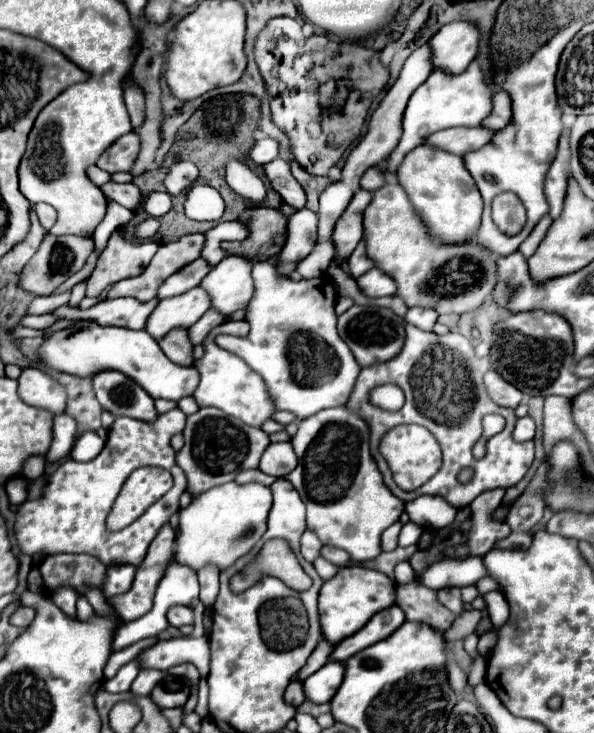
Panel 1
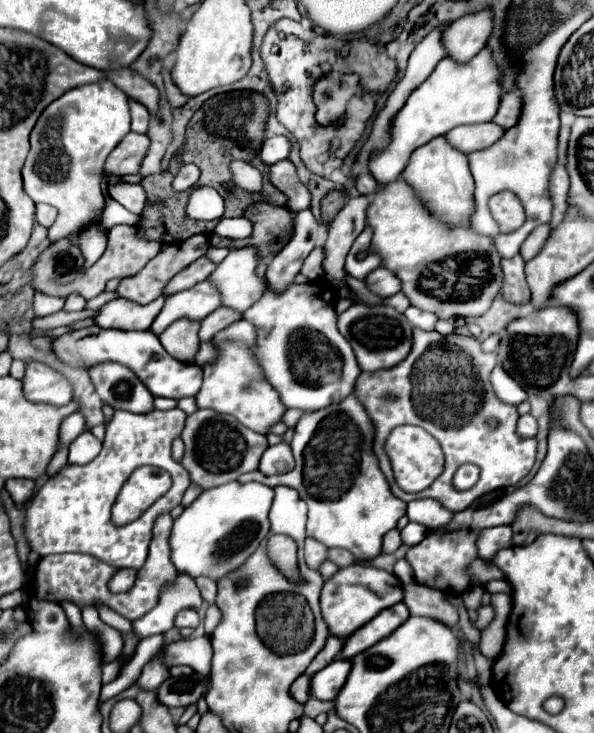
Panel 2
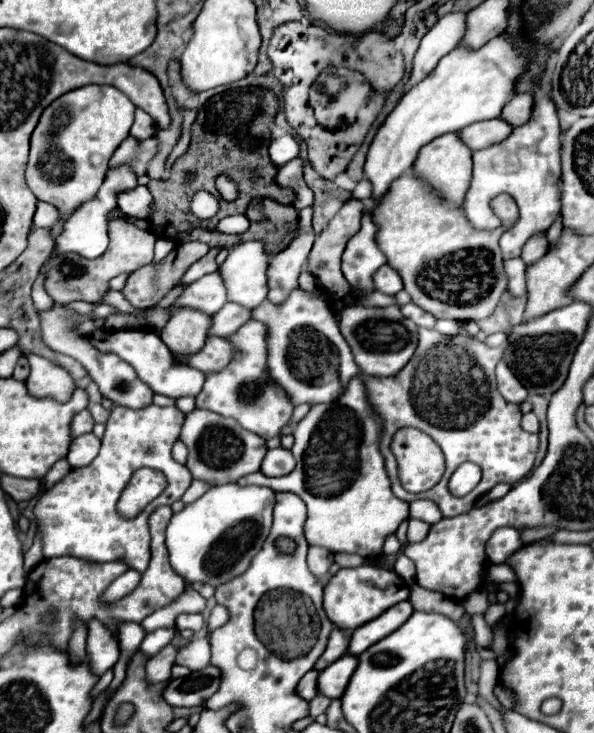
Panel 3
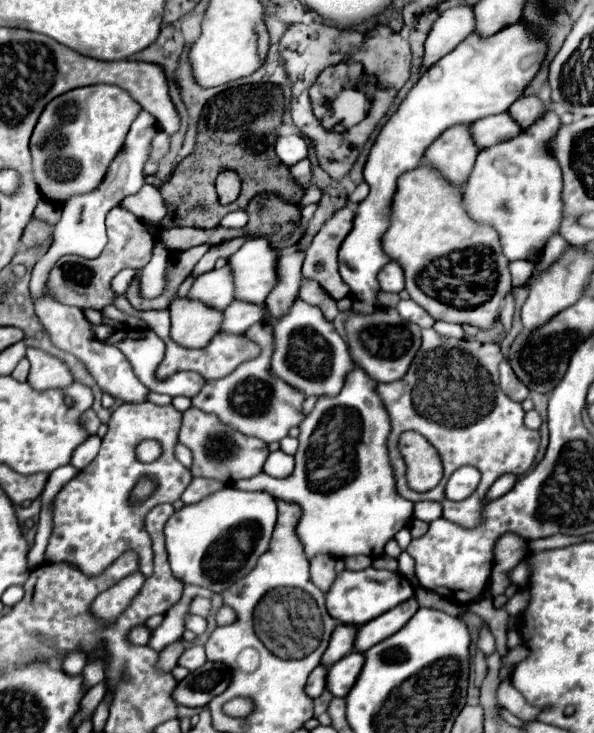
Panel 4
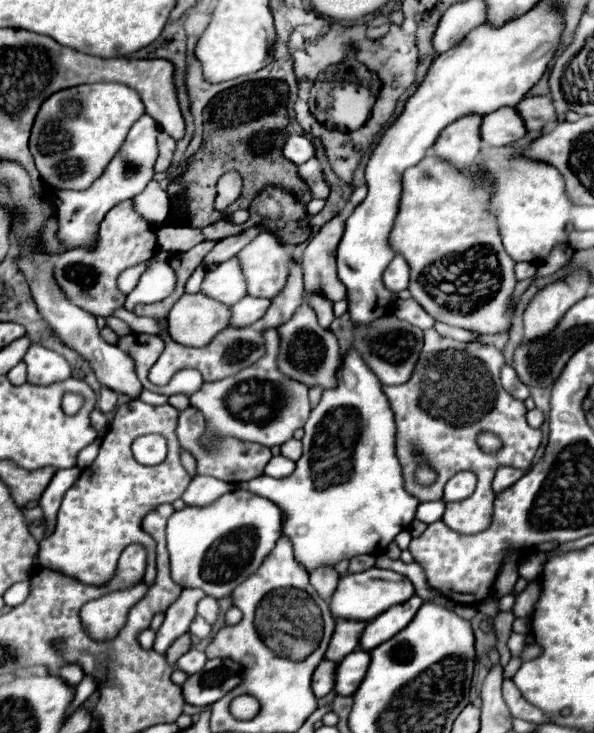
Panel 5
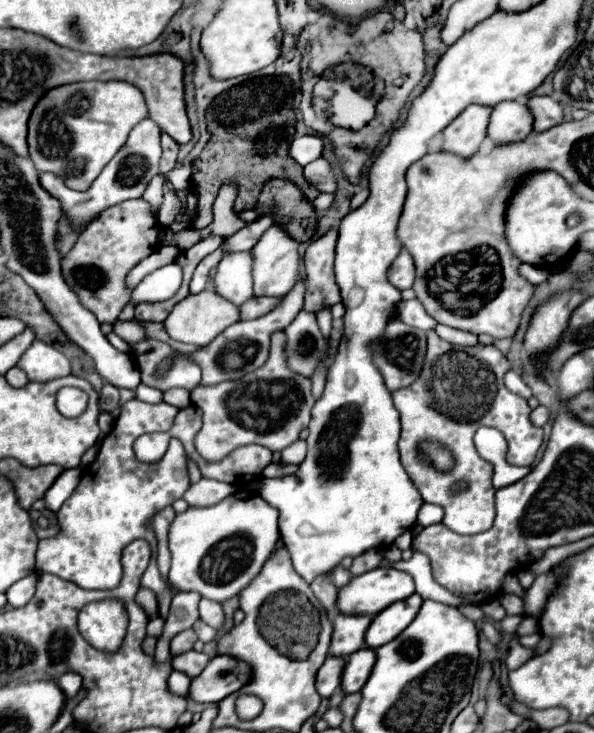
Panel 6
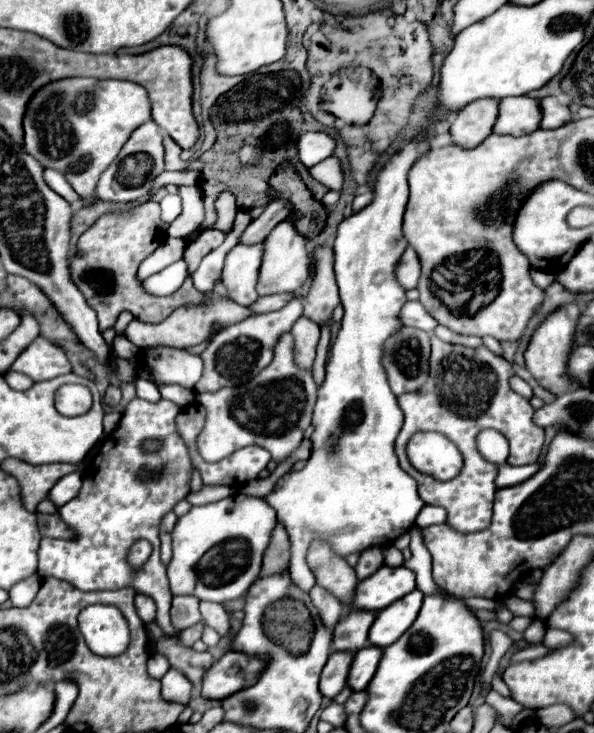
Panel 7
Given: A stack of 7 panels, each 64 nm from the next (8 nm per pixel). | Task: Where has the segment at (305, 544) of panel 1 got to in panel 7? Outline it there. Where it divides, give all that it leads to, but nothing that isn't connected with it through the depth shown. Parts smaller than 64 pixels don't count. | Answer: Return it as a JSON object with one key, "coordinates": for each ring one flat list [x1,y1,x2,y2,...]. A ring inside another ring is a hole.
{"coordinates":[[314,586,310,590,310,598,312,598,312,604,320,612,320,620,324,620,324,628,328,628,332,632,334,626,336,626,336,622,342,616,342,604,330,592,326,592,320,586]]}

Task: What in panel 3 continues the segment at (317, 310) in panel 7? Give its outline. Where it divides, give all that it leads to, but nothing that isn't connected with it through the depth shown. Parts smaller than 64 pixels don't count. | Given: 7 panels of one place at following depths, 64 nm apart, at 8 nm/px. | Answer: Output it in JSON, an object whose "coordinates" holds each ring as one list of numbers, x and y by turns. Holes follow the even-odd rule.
{"coordinates":[[348,200,340,212,328,222,328,226,316,236,314,240,314,246,310,250,310,256,308,256,308,262,306,262,306,272,310,272,312,276,316,276,322,286,336,298,344,298,348,292,350,292,350,284,344,280,342,272,340,272,340,256,346,248,346,242,348,238,352,236,352,232,360,230,360,218,362,218,362,212,364,212,364,202,360,200]]}

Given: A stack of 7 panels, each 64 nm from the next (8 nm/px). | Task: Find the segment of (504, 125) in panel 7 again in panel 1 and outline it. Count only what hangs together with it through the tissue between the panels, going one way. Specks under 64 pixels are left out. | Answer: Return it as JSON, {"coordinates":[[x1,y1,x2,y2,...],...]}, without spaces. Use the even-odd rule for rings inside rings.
{"coordinates":[[476,126,476,128,448,128,448,130,440,130,436,134,432,134,426,142,432,146,438,146,442,150,448,150,452,154,466,154,472,150,478,150,482,146,486,146,492,136,496,134,496,130,492,128,484,128,484,126]]}

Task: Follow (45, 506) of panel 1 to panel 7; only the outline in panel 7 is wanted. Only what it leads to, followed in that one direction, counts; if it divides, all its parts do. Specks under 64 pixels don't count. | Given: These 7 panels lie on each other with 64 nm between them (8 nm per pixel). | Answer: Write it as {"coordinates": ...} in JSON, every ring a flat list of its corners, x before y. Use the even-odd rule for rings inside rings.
{"coordinates":[[134,398,126,406,118,428,104,440,98,454,94,456,92,466,88,468,90,472,86,472,86,476,84,476,80,494,58,510,62,520,78,532,78,538,74,538,74,540,42,540,40,552,38,552,38,556,40,556,38,574,42,578,52,576,58,580,66,580,72,586,76,586,78,590,120,590,120,588,132,586,138,594,152,596,152,600,156,600,156,620,154,622,168,636,178,636,180,630,176,630,170,624,172,592,170,592,168,578,166,578,166,566,160,562,158,528,160,528,160,520,180,500,184,500,188,496,190,478,192,478,192,470,194,470,192,460,188,456,188,448,186,448,184,440,180,438,180,434,176,432,176,416,180,414,180,410,182,410,180,406,176,406,174,402,168,402,168,400,160,400,160,402,152,404,152,402],[146,440,160,440,160,450,144,452,142,444],[142,538,152,544,152,554,142,568,134,570,128,564,126,556,128,556,130,546]]}

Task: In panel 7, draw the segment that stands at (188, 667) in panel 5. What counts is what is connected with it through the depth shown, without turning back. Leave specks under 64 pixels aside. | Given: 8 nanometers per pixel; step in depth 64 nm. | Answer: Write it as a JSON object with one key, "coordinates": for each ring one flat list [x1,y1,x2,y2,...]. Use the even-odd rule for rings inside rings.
{"coordinates":[[162,636,156,640,156,652,164,654,170,666,180,670,194,686,200,684,204,672,214,664,210,652,196,652,194,648,180,644,180,640,174,636]]}

